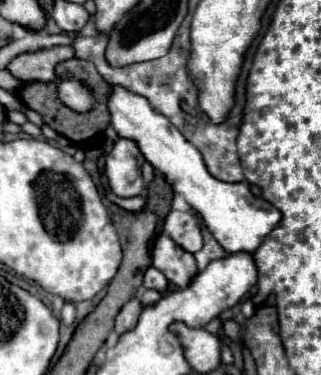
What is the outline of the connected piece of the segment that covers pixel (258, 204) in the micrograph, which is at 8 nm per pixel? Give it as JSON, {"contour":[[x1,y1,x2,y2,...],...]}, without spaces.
{"contour":[[110,86,108,112,116,134,120,138,136,140,144,158,156,170,160,170,172,184,174,192,182,194,186,202,204,218,208,230,226,252,252,254,262,244,262,240,278,226,282,218,278,208,274,208,264,198,256,198,250,192,248,182,228,184,210,176,204,160,200,160,200,152,196,152,196,148,192,148,192,144,188,144,188,140,180,136,180,130,166,116,160,116,144,96,134,94,122,86]]}

